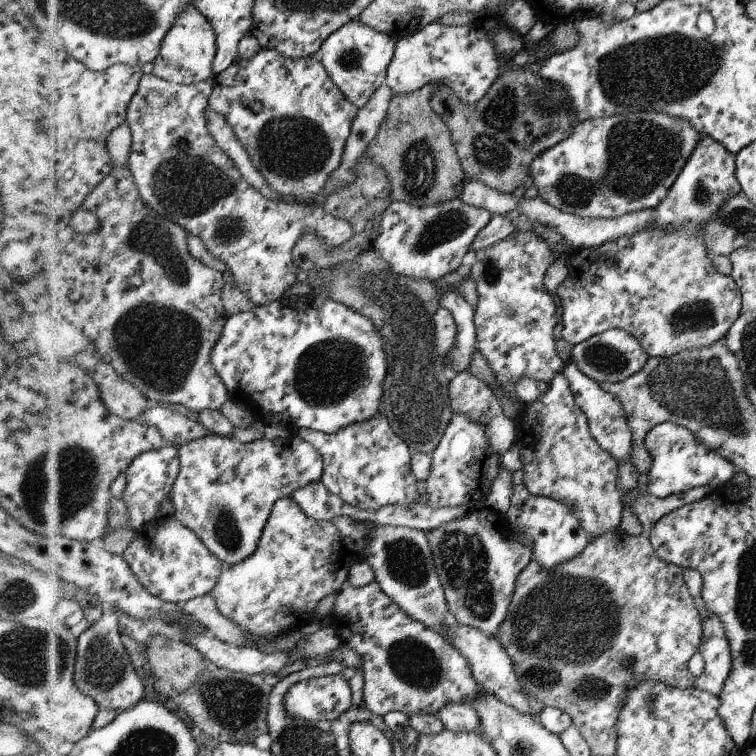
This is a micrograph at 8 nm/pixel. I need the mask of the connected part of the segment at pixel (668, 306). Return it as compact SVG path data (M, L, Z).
M704 135L704 140L700 142L699 146L692 154L691 160L684 166L683 172L680 173L678 180L675 182L671 192L668 193L667 198L660 202L654 209L654 215L656 219L656 228L652 226L646 226L646 228L632 234L632 236L622 236L622 238L616 238L614 242L604 242L600 246L582 246L581 248L573 249L569 252L565 258L566 268L568 268L568 276L566 280L558 287L556 294L560 298L560 304L562 306L562 337L566 342L570 344L578 345L580 342L584 342L587 338L595 337L596 334L603 333L608 329L624 329L629 331L632 335L635 335L637 339L642 343L644 350L654 358L670 358L674 354L683 353L684 350L706 348L706 346L712 346L715 342L722 341L731 330L732 324L736 322L741 312L741 294L739 285L735 282L730 275L720 274L712 262L710 262L710 250L704 246L702 242L702 226L706 222L706 226L709 225L710 216L720 208L724 206L728 201L731 201L736 194L742 193L742 187L736 178L736 162L735 155L731 153L721 142L716 142L716 139L710 138Z

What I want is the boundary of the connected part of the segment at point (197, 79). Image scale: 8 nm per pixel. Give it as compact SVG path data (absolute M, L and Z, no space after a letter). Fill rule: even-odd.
M195 3L184 10L176 26L167 34L161 55L154 62L153 73L180 85L198 84L217 76L215 60L219 53L219 32L211 19Z

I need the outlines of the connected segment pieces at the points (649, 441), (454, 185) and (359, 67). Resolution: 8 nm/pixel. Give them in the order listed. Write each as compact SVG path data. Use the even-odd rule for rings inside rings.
M668 421L656 425L647 435L645 450L652 455L652 468L648 474L647 494L663 499L692 488L718 490L736 477L734 462L728 462L719 452L700 442L697 435L679 424Z
M438 82L424 86L410 94L394 94L390 101L388 114L382 122L378 134L370 141L366 156L375 163L382 164L386 176L392 178L392 194L398 202L408 202L417 208L426 208L453 198L460 199L460 192L467 181L465 172L452 142L446 123L432 110L430 100Z
M357 17L347 22L342 29L336 30L336 34L332 33L332 38L328 38L328 46L324 46L324 50L320 50L317 55L335 85L354 106L362 108L387 80L387 69L394 60L396 46L397 40L388 32L374 30Z

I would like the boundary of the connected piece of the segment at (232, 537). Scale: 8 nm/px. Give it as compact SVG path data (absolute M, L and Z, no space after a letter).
M212 435L179 447L181 471L171 490L175 517L195 530L227 567L240 564L259 549L276 502L292 498L298 488L320 482L323 454L299 435L243 443L226 435Z

